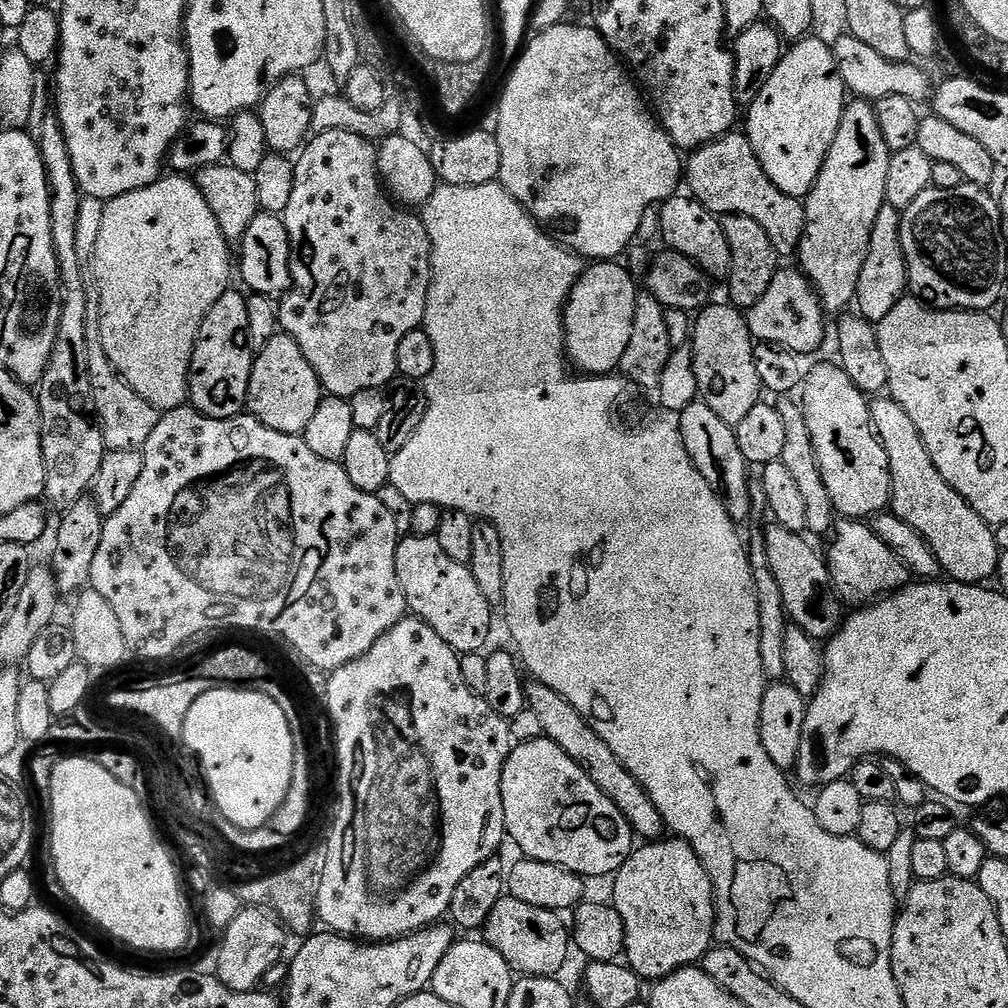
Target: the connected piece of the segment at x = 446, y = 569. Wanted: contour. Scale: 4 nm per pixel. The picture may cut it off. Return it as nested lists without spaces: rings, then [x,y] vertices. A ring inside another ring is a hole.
[[[405,535],[394,554],[394,570],[398,574],[402,594],[408,603],[408,612],[415,619],[426,622],[426,626],[430,626],[430,630],[434,630],[434,634],[438,634],[438,638],[446,642],[446,646],[453,648],[460,656],[469,656],[471,652],[483,653],[489,647],[487,644],[492,636],[494,605],[486,602],[478,582],[474,582],[471,568],[462,562],[454,562],[454,558],[450,558],[446,550],[438,546],[435,536]]]

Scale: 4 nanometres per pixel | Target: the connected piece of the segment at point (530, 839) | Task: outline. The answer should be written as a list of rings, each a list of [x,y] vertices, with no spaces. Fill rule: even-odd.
[[[547,738],[516,744],[502,774],[504,827],[530,860],[570,870],[578,877],[611,877],[634,851],[628,819],[590,782],[586,770]]]

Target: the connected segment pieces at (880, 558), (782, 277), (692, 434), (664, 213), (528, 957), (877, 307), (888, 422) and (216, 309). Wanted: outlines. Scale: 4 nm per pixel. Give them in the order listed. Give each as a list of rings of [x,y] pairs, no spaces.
[[[840,518],[835,521],[830,533],[832,545],[826,551],[828,573],[832,579],[832,586],[836,595],[840,597],[849,609],[859,610],[883,600],[884,597],[907,588],[910,583],[908,568],[894,554],[882,538],[872,529],[871,523],[863,520],[849,520]]]
[[[796,266],[777,270],[766,294],[758,298],[753,308],[747,309],[746,319],[753,341],[778,344],[786,350],[797,352],[802,358],[808,358],[811,352],[818,351],[824,344],[824,305],[812,280]]]
[[[699,398],[686,406],[684,412],[679,413],[678,427],[682,442],[686,446],[686,454],[690,454],[698,474],[706,478],[710,490],[714,490],[714,494],[722,502],[726,514],[730,514],[730,518],[737,522],[747,521],[751,514],[748,493],[750,466],[742,458],[742,450],[738,450],[735,427],[722,422],[722,418],[718,418],[718,414],[714,414],[714,410],[710,410],[710,406],[706,406]]]
[[[677,194],[659,205],[660,232],[669,249],[692,260],[713,281],[723,281],[730,274],[730,242],[726,242],[721,217],[706,210],[691,195]]]
[[[505,895],[498,906],[494,906],[482,929],[482,936],[490,947],[506,958],[513,973],[521,977],[555,977],[568,960],[568,948],[570,952],[570,928],[560,920],[563,919],[555,912],[538,906],[526,906],[526,902],[518,902],[514,897]]]
[[[885,206],[882,210],[878,210],[878,218],[874,222],[870,250],[862,266],[862,278],[858,278],[858,290],[854,301],[859,315],[869,322],[878,322],[886,318],[886,314],[890,314],[890,310],[894,310],[894,306],[898,306],[898,302],[905,299],[909,291],[908,267],[900,237],[901,219],[901,209]]]
[[[884,394],[871,401],[872,429],[886,450],[892,475],[891,515],[902,518],[906,526],[914,526],[918,534],[934,550],[945,577],[960,584],[983,585],[996,574],[1001,548],[996,544],[993,525],[983,520],[970,505],[938,474],[918,426],[910,419],[910,414],[898,406],[891,395]]]
[[[243,291],[240,292],[224,292],[222,298],[210,306],[210,314],[206,314],[202,330],[196,339],[188,375],[191,405],[204,416],[219,420],[241,415],[247,407],[254,349],[248,339],[246,322],[248,296]]]

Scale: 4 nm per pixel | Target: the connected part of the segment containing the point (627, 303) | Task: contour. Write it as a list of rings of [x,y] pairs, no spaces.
[[[592,262],[584,269],[564,306],[564,343],[566,356],[577,369],[588,374],[612,374],[620,367],[620,359],[629,345],[634,329],[637,281],[627,267],[620,262]]]

